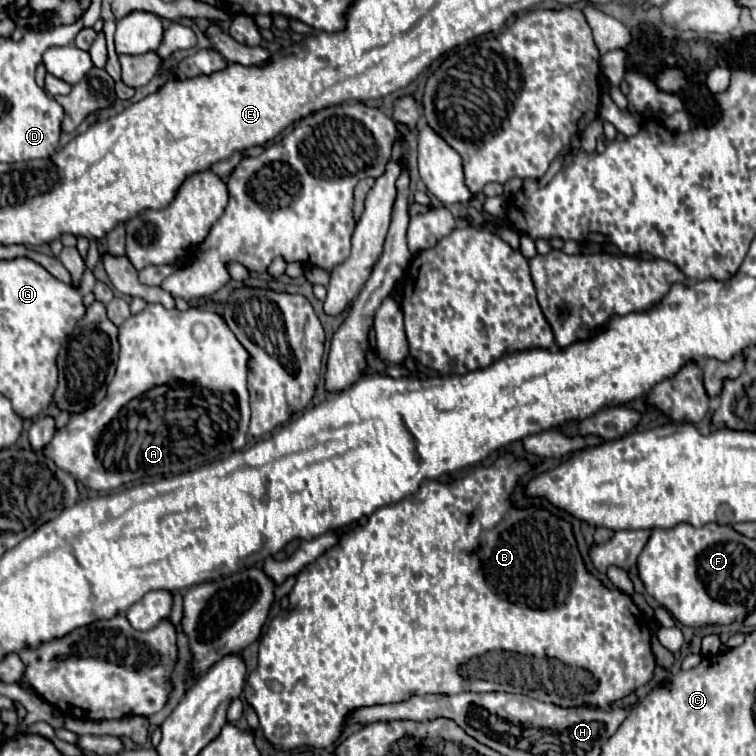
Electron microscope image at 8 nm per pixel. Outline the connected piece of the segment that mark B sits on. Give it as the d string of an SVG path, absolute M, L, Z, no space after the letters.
M512 455L500 457L492 467L476 467L468 475L458 477L452 485L438 481L424 481L422 487L408 499L374 511L364 527L356 527L346 533L336 547L318 557L310 567L306 567L290 591L288 613L280 613L270 619L266 635L260 641L258 667L246 679L244 697L248 705L256 711L260 729L266 741L274 749L292 751L300 747L324 749L338 741L346 719L352 711L360 707L400 703L410 695L446 693L456 695L460 691L506 691L522 693L544 703L554 703L560 707L592 705L600 709L610 709L610 705L624 695L632 693L636 687L646 685L654 675L654 655L650 649L650 625L632 603L632 599L618 589L606 589L596 577L592 577L578 553L576 541L572 537L572 527L568 521L544 511L544 509L516 509L510 505L508 495L516 485L516 479L526 473L530 465L526 461L516 461Z

